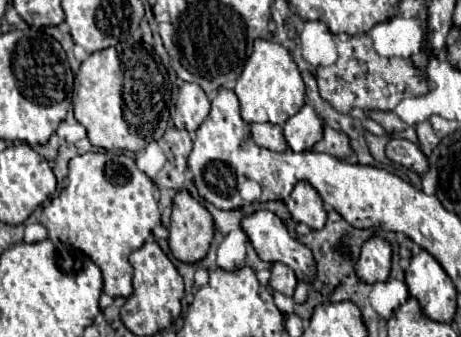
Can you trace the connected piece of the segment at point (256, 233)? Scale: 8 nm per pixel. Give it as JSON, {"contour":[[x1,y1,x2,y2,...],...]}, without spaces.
{"contour":[[261,208,261,210,255,210,253,214,249,214,249,216,245,216,245,218,241,220,241,228,243,228,243,232,247,234,249,242,253,244,253,248,255,248,255,252,257,252,257,256,259,256,261,260,265,260,265,262,283,262,283,264,287,264,287,266,297,274,299,280,313,282,315,262,313,262,311,250,309,250,307,246,303,246,299,240,295,240,295,238,287,232,285,224,281,222,281,218,279,218,277,214,273,214,271,210,263,210,263,208]]}

